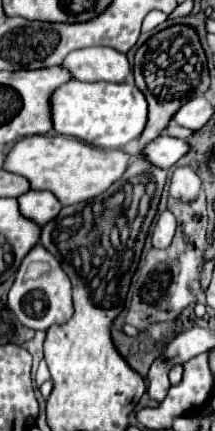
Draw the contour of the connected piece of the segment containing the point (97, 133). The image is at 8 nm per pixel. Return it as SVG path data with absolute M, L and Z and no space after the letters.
M71 80L69 84L59 86L49 100L53 130L97 148L123 148L143 132L147 122L147 100L135 84Z

